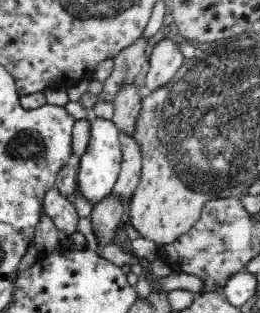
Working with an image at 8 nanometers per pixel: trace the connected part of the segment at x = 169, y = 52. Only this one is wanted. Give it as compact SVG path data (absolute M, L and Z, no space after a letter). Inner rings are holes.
M171 38L159 40L150 55L149 71L145 84L151 91L173 80L178 69L182 67L185 58L179 50L179 45Z

